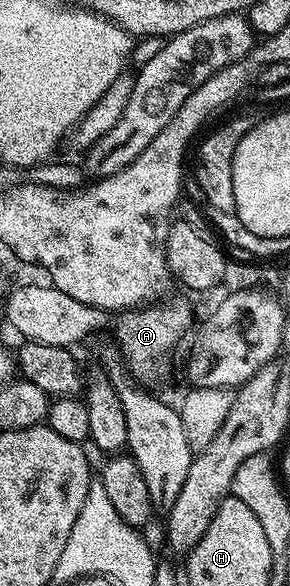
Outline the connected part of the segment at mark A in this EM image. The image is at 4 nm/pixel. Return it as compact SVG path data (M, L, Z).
M166 299L164 302L154 302L136 310L126 310L116 317L112 325L113 332L117 335L115 341L125 366L134 380L142 386L157 384L169 372L169 360L165 355L181 340L181 332L189 328L193 320L193 312L181 300Z

